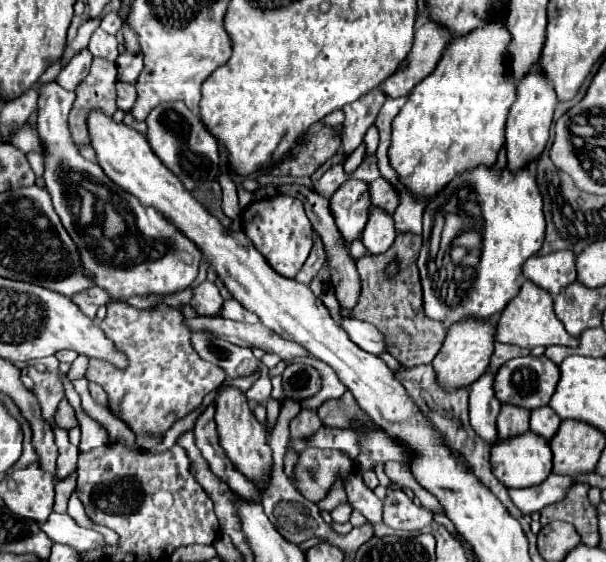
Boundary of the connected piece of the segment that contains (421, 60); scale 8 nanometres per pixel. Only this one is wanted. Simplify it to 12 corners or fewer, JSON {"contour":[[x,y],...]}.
{"contour":[[434,20],[416,30],[394,76],[380,84],[390,98],[408,96],[436,68],[450,32]]}

